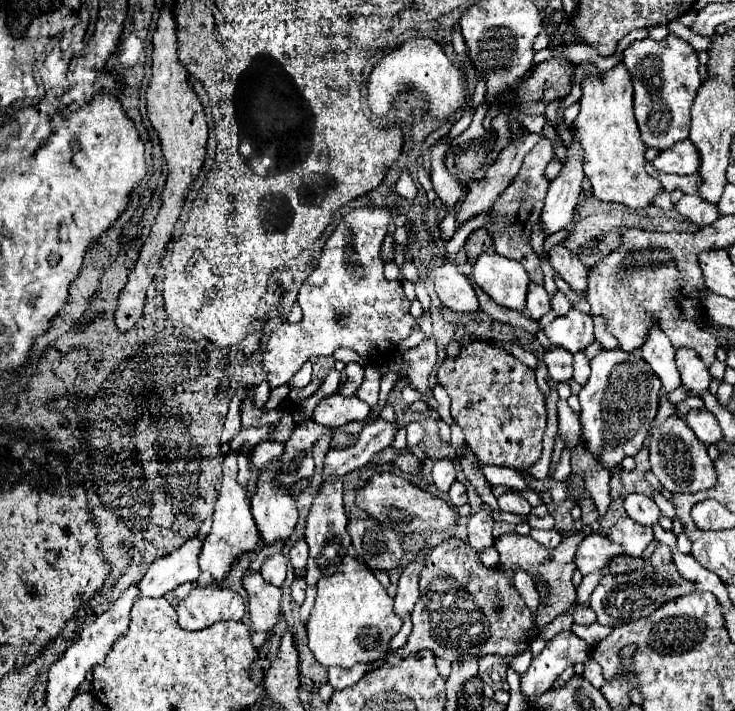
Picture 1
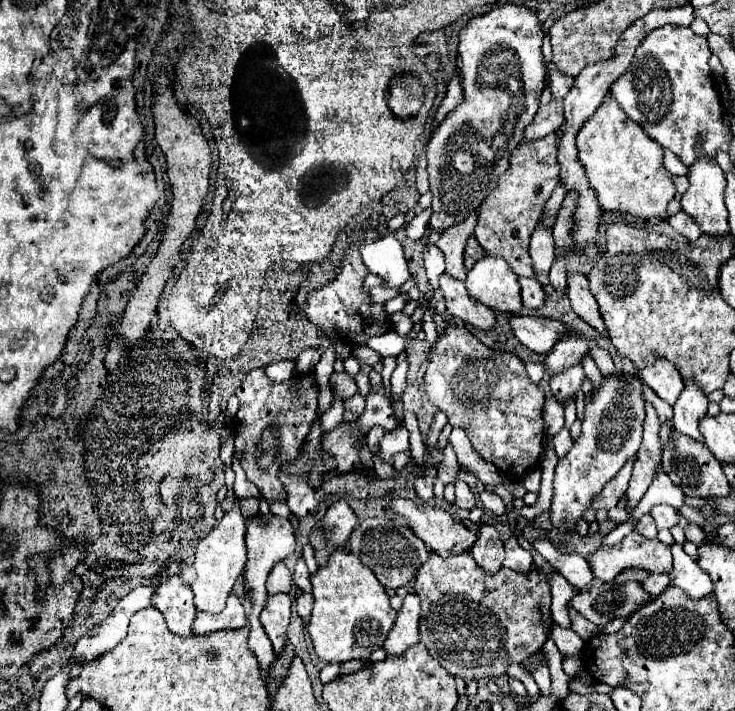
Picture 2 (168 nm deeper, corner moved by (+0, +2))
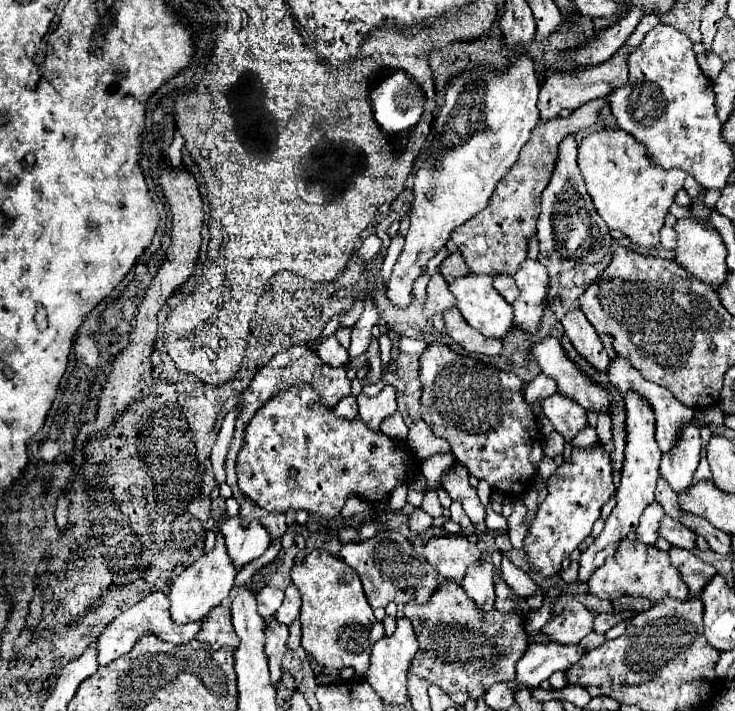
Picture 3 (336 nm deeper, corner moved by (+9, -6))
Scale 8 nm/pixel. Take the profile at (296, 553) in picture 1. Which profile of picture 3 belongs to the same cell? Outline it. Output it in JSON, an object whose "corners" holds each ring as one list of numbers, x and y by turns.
{"corners":[[289,584,289,586,285,588,283,606,281,606,279,612,275,614,275,620,289,626,289,624,299,616,299,608,301,608,301,596,299,596,297,588,293,588,293,584]]}

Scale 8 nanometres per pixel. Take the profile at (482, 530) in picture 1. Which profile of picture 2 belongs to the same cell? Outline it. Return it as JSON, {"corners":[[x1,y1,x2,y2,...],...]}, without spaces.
{"corners":[[490,524,480,526,478,540,474,542,470,554,474,556,478,568,482,568,488,574,496,574,502,568,502,560,504,560,504,544,498,536,498,530]]}

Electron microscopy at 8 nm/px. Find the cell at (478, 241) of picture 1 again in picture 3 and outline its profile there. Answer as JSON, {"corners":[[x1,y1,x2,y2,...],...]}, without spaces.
{"corners":[[455,250,453,254,449,254,449,256,441,262,439,270,441,270,441,274,443,274,449,282,453,282,455,278,461,278,461,276,471,274,471,272,469,272,469,266,465,264,465,258,463,258,461,252,457,252,457,250]]}

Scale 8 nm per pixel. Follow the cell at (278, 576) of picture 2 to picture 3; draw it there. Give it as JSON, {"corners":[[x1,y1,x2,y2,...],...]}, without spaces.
{"corners":[[265,586,257,592,257,602,259,602,259,614,265,620,269,620,275,616,279,606,283,604,283,590,273,588,273,586]]}

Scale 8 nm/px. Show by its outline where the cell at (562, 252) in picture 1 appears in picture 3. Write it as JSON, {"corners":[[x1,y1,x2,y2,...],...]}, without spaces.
{"corners":[[571,308,563,316,561,324,565,328,565,334,571,338,573,346,579,350,579,354,583,358,587,358,597,370,607,372,607,368,609,368,607,352,595,332,595,328,589,324,585,314,581,312,581,308]]}

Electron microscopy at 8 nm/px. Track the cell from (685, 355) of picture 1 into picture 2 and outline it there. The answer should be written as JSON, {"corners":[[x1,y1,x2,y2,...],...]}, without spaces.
{"corners":[[686,384,684,392,674,404,674,428,678,434,684,434,696,442,704,442,698,422,706,416,708,398,696,392,694,384]]}

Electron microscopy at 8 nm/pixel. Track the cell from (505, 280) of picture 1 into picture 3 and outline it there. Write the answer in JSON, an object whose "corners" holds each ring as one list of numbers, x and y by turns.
{"corners":[[469,274,463,278,457,278,455,282,451,282,449,290,453,292,455,300,457,300,457,308,461,310,463,318,469,322,469,326,473,326,475,330,479,330,485,336,493,336,493,338,503,338,509,328,513,326,513,306,509,306,509,302,493,288,493,278,487,274]]}

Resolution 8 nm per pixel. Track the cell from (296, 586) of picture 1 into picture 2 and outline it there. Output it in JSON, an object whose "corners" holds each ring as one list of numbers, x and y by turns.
{"corners":[[300,594,296,600,296,614,308,622,310,620,310,612,312,612,312,594]]}

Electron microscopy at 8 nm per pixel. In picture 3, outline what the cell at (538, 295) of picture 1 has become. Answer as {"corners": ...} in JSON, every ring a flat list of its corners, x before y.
{"corners":[[495,276,495,278,493,278,493,286,497,288,497,292,499,292,509,304,513,304,513,300,517,300,517,296,519,296,515,280,509,278,509,276]]}

